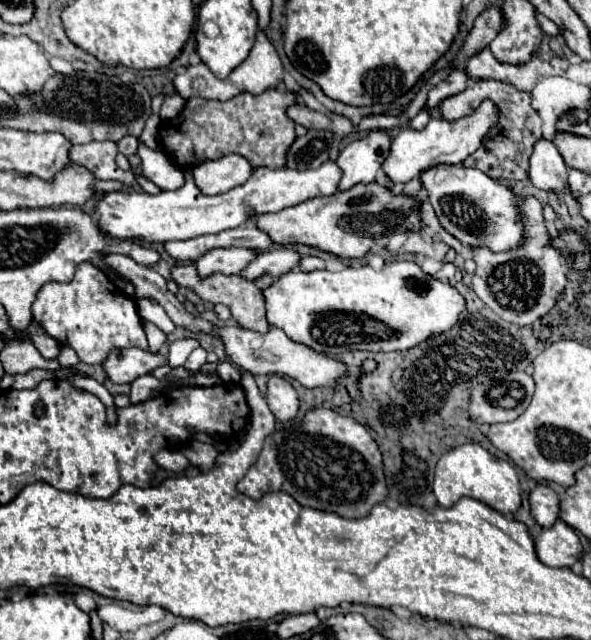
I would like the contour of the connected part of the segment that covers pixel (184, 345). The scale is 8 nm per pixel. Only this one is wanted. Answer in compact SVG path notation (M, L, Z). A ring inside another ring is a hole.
M181 338L181 340L175 340L175 342L167 344L167 346L163 348L163 352L167 354L171 366L181 366L181 364L187 360L187 356L189 356L197 346L199 346L199 342L197 342L195 338Z

